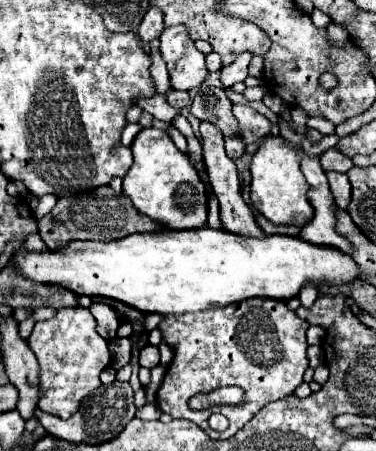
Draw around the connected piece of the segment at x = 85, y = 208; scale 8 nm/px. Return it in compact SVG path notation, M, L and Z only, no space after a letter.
M110 186L94 188L90 194L60 198L56 206L38 220L38 230L48 248L60 248L72 240L100 240L110 242L118 238L126 238L136 232L154 232L164 228L156 220L150 220L148 216L140 214L132 200L126 194L114 194Z

